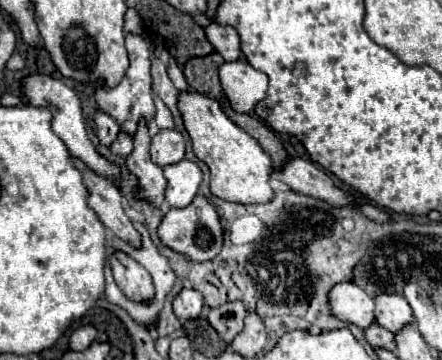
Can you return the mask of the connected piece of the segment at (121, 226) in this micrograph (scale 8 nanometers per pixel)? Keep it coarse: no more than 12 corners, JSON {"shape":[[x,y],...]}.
{"shape":[[70,156],[88,188],[88,206],[118,238],[140,246],[114,182]]}

